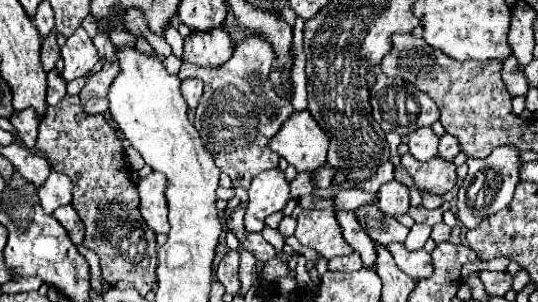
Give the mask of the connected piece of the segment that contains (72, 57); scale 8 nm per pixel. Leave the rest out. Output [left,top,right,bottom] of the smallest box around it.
[61,28,99,82]

